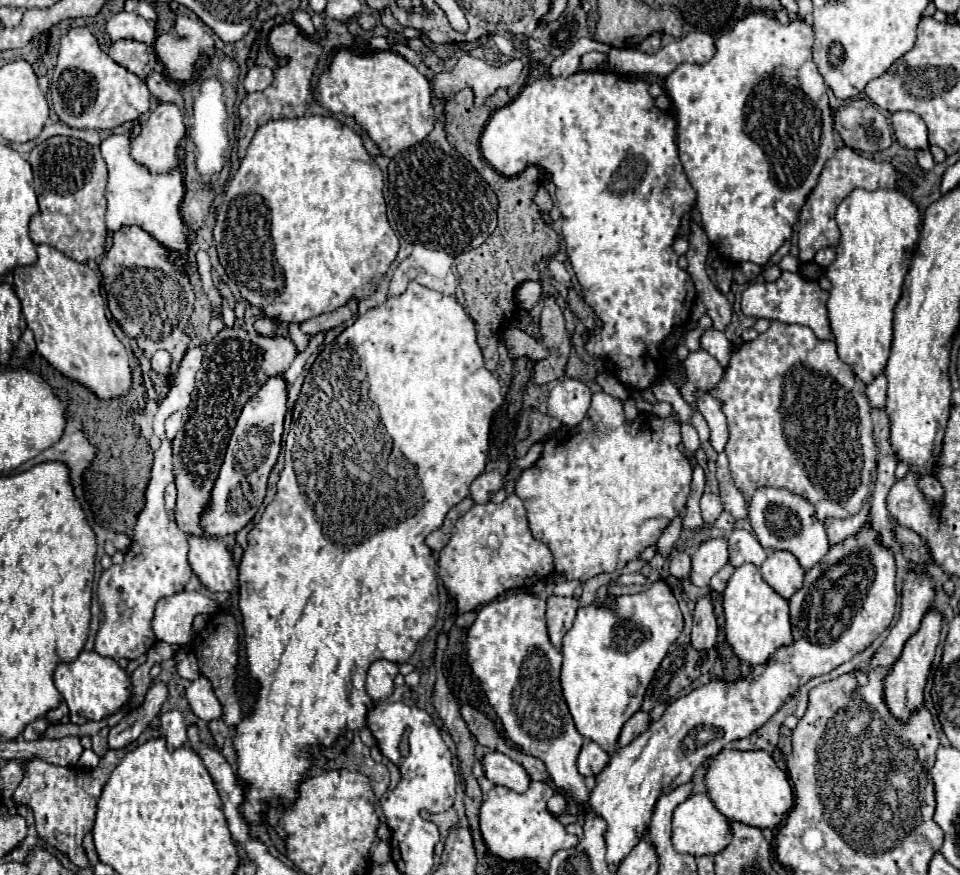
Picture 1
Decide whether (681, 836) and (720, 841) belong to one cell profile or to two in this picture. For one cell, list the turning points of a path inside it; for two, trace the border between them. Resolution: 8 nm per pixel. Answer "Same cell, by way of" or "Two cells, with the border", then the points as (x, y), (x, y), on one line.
Same cell, by way of (698, 835)

